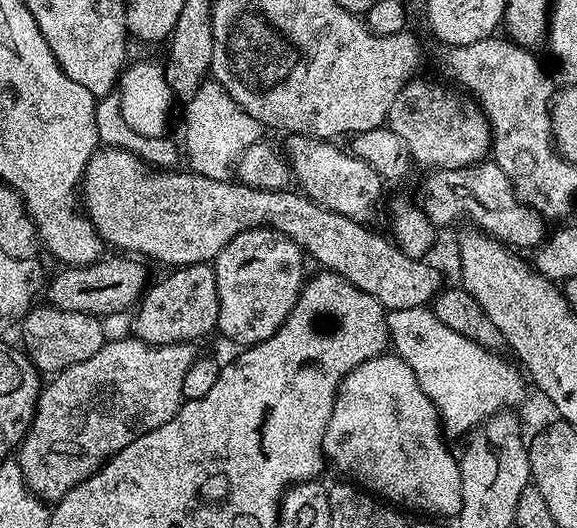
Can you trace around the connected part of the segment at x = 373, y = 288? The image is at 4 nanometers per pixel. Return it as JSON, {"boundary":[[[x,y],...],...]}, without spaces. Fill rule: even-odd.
{"boundary":[[[101,147],[91,155],[79,189],[83,194],[84,212],[106,246],[114,245],[117,248],[114,250],[162,261],[169,265],[165,267],[204,265],[212,262],[219,251],[227,247],[231,239],[235,239],[235,235],[248,229],[264,227],[290,237],[310,258],[313,256],[321,264],[318,266],[322,270],[341,274],[352,285],[359,287],[359,291],[371,295],[371,299],[375,299],[387,311],[428,306],[443,288],[440,271],[435,266],[428,265],[428,260],[407,256],[388,236],[385,238],[372,233],[368,224],[352,221],[335,211],[325,209],[300,192],[289,189],[263,191],[252,189],[233,179],[220,181],[207,179],[192,171],[175,172],[158,171],[146,164],[136,152],[128,153],[125,149]]]}

